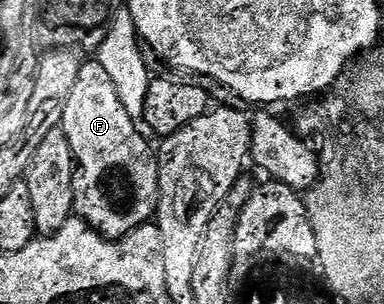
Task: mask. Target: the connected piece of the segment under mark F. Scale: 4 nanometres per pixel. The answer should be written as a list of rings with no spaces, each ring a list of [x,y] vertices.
[[[96,58],[86,59],[75,78],[65,104],[61,107],[61,123],[73,151],[73,210],[94,232],[106,238],[120,238],[140,224],[150,223],[159,208],[159,172],[149,153],[149,144],[137,133],[134,117],[127,114],[107,70]]]

